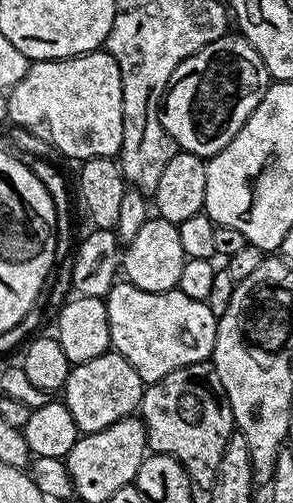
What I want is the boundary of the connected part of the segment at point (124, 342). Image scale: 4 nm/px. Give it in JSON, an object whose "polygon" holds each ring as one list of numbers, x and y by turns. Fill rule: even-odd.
{"polygon":[[125,281,115,282,104,297,108,309,110,346,119,351,149,385,176,369,205,363,214,354,218,316,201,299,184,297,180,290,148,293]]}

